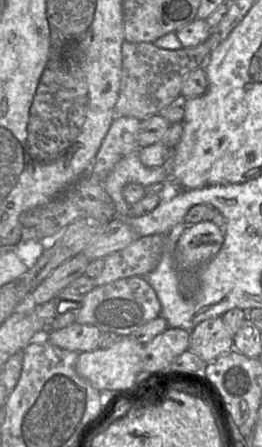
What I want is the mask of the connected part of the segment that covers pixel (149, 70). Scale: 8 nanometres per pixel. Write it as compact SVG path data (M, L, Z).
M219 37L209 38L195 46L170 50L158 48L152 42L122 43L120 91L114 108L115 117L133 117L140 121L160 112L179 95L188 73L203 67L211 51L221 42Z

